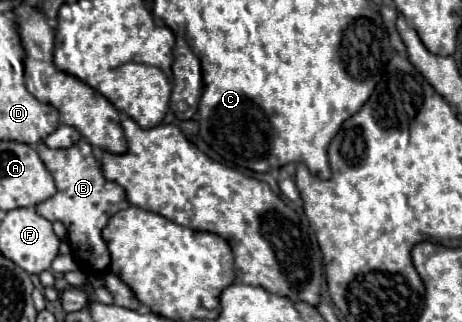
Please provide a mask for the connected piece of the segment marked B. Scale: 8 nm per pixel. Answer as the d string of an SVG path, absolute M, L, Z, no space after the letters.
M79 141L69 149L49 149L45 143L37 145L37 153L49 173L55 179L57 193L47 201L41 201L35 211L43 215L47 221L61 221L67 227L67 239L71 245L71 253L85 273L101 273L109 267L109 251L101 237L101 229L107 225L109 217L117 211L130 206L123 187L111 183L101 173L101 163L97 155L93 155L93 147L87 141Z

